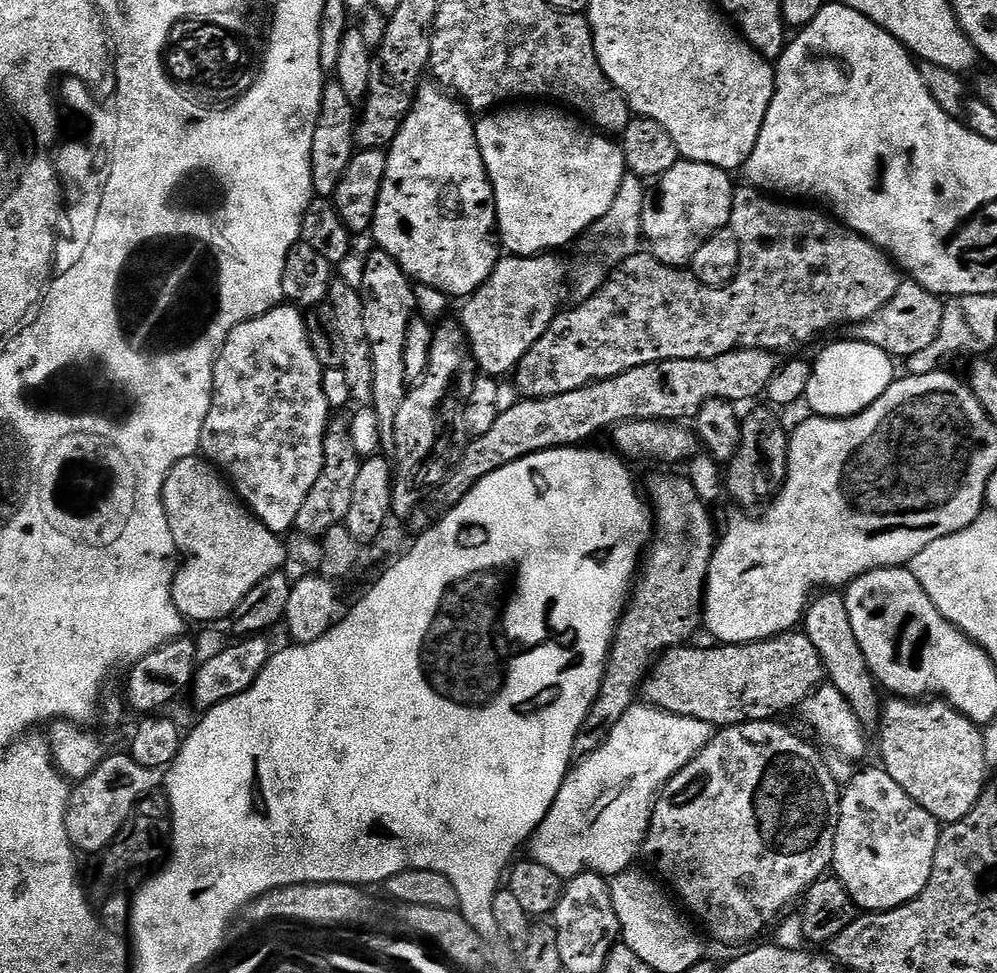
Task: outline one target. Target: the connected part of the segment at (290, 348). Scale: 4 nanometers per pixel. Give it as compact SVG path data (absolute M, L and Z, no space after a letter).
M281 306L272 308L266 314L262 314L253 320L247 320L236 325L232 333L226 338L224 345L220 347L220 355L216 358L214 366L214 386L212 387L212 405L206 414L206 422L202 426L202 438L200 439L200 452L203 459L211 462L226 477L227 483L234 489L237 497L245 508L261 520L271 532L288 534L293 531L298 510L302 510L302 502L306 502L306 494L318 482L318 474L322 474L324 465L324 435L328 429L330 409L326 402L326 394L322 390L322 378L324 369L318 362L314 350L310 346L308 327L304 325L305 313L296 306Z

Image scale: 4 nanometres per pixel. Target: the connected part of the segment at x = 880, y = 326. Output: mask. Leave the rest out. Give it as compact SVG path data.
M908 278L900 283L894 298L878 310L868 320L849 324L846 328L847 339L867 342L878 346L885 354L893 358L909 358L933 345L942 330L942 314L945 301L936 293L926 290L918 281Z

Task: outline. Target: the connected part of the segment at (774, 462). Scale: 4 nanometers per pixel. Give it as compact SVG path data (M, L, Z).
M756 412L752 417L745 419L740 426L740 448L734 458L726 464L726 492L732 495L736 504L741 504L741 509L756 510L767 505L780 492L784 479L788 477L788 437L789 433L768 412Z

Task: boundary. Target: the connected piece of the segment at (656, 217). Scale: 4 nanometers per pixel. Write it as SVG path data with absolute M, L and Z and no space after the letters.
M681 159L666 174L659 177L660 193L656 201L644 205L643 239L647 251L669 269L680 270L691 265L698 246L706 242L715 232L725 231L733 223L732 193L733 177L718 166L706 162Z

